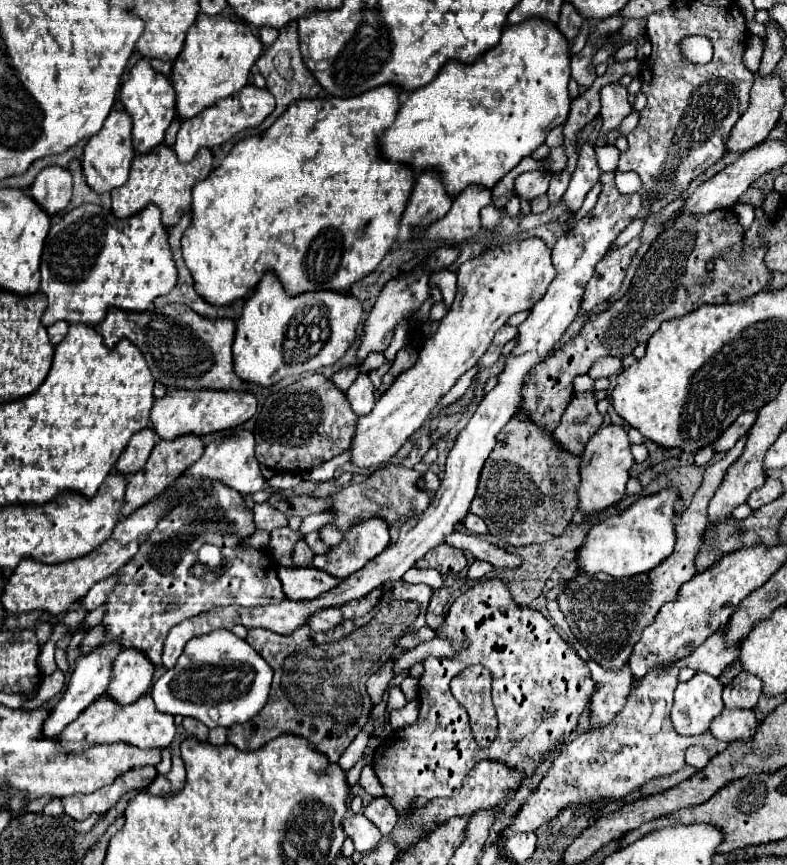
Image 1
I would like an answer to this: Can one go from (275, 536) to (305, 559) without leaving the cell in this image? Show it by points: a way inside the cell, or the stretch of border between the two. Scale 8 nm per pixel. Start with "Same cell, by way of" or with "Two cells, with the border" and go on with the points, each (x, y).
Two cells, with the border (293, 568), (293, 561), (291, 560), (293, 548), (296, 547), (296, 543), (298, 543), (298, 541), (303, 539)

